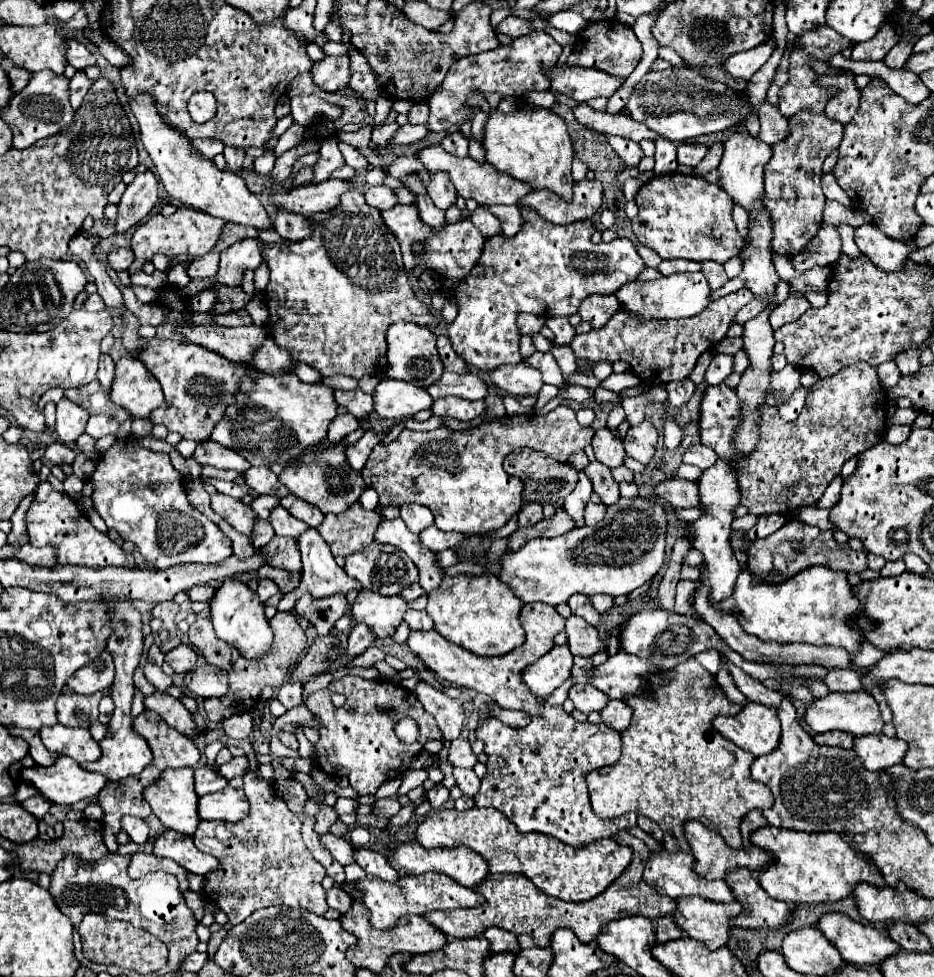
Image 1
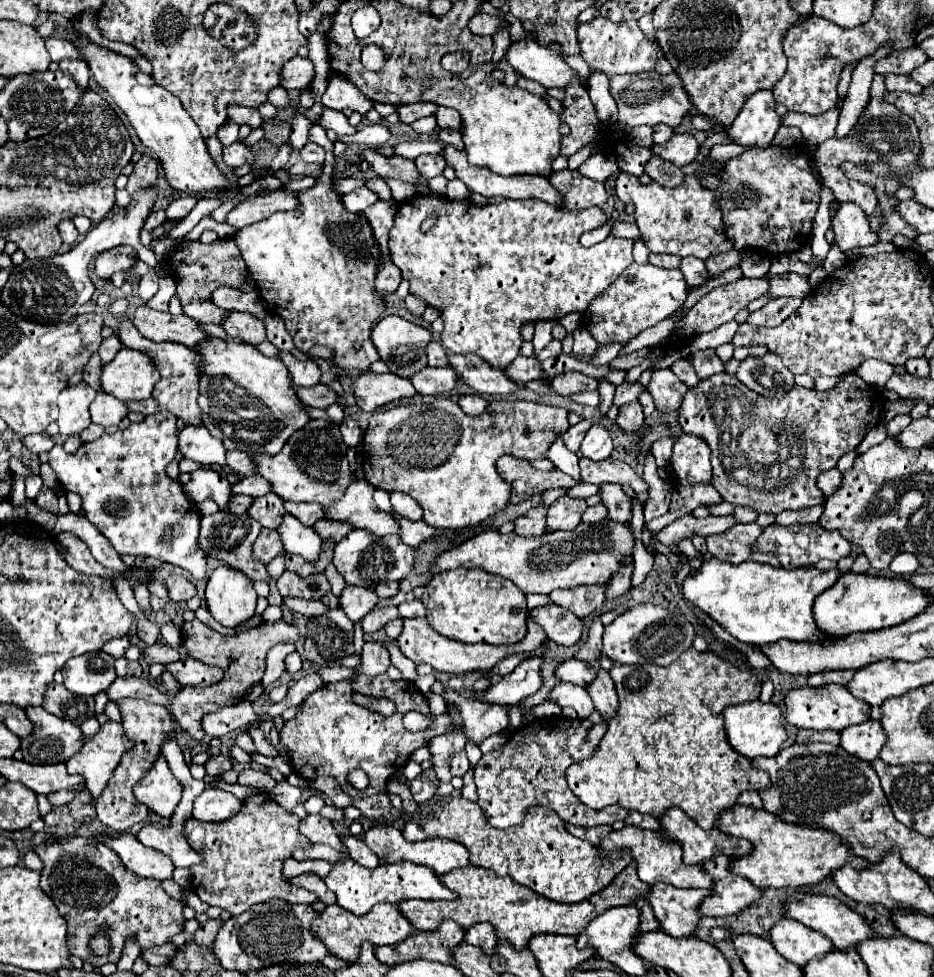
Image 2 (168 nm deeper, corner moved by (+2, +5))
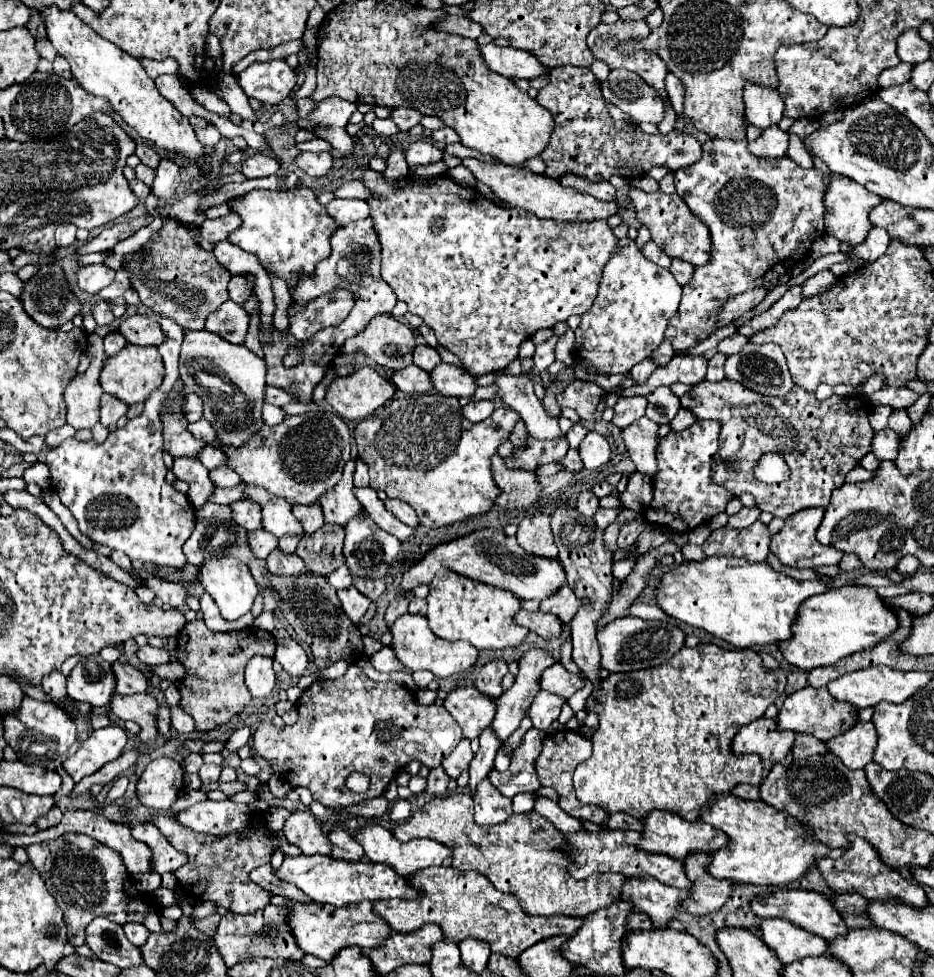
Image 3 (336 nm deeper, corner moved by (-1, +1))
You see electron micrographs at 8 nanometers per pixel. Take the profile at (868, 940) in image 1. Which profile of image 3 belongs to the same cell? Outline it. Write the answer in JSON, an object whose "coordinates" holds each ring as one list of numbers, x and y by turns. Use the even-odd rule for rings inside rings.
{"coordinates":[[778,890,770,896,754,898,752,900,752,912,760,918,784,918,812,934,818,934,822,938,836,940,838,936,844,936,850,928,842,922,840,912,834,908,834,904,820,892,808,892,808,890]]}

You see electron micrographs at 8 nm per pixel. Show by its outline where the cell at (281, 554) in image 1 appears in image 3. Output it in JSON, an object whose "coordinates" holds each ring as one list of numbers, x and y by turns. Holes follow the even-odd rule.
{"coordinates":[[268,530,248,532,248,540,250,540,252,552,262,560,266,560,268,554,272,554,272,550,278,548,278,538,274,534,268,534]]}

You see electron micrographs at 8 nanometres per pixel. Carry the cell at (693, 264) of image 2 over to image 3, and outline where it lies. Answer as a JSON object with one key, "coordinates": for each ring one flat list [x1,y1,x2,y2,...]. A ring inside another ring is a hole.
{"coordinates":[[672,260,670,272,674,274,674,278,676,278,676,282,680,286,686,286,688,280,692,278,692,274,694,274,694,266,688,264,688,262,684,262,684,260]]}

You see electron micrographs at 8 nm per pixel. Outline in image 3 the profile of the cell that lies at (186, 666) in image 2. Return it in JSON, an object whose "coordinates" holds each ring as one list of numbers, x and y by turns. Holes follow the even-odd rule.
{"coordinates":[[168,662,168,664,162,664,162,666,154,666,152,672,174,682,174,684,184,680,184,666,180,666,180,662]]}

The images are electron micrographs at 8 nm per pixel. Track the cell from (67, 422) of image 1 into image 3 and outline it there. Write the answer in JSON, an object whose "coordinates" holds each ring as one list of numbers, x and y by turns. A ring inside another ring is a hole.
{"coordinates":[[98,334,88,336,90,342,90,368,84,374,78,374,70,386,64,392,64,402,66,402,66,418,68,424,76,430,82,428,92,428,98,422,100,416,100,370,104,364,104,350,102,350,102,338]]}

